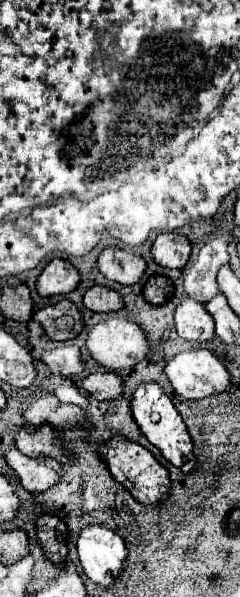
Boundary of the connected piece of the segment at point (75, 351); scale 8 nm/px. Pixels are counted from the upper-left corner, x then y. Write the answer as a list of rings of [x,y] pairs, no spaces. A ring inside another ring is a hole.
[[[58,345],[54,349],[48,349],[40,355],[40,361],[56,375],[76,375],[82,371],[82,355],[76,345]]]

